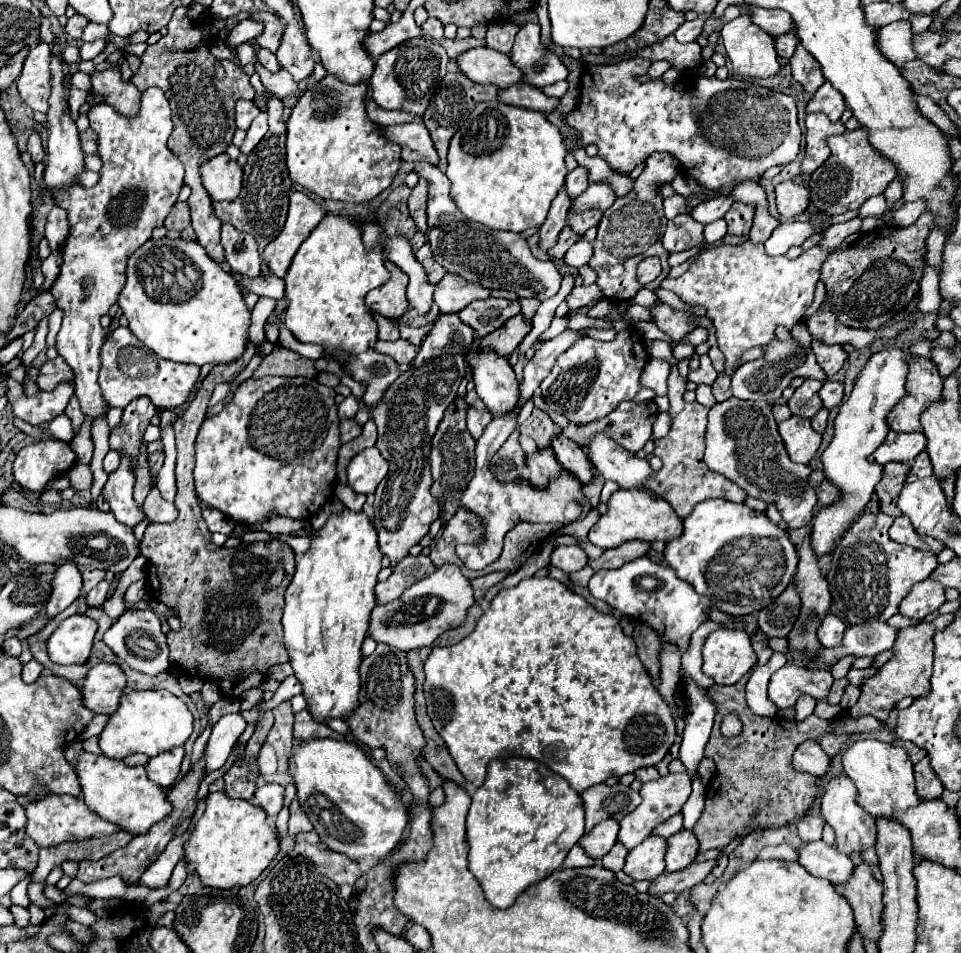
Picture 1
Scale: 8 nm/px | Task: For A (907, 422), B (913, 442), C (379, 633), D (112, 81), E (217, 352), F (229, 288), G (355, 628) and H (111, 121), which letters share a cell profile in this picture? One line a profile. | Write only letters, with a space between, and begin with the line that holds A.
A
B
C
D
E F
G
H

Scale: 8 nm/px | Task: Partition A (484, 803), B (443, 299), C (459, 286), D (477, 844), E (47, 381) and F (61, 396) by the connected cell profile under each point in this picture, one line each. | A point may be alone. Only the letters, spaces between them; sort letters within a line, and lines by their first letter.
A D
B C
E
F

